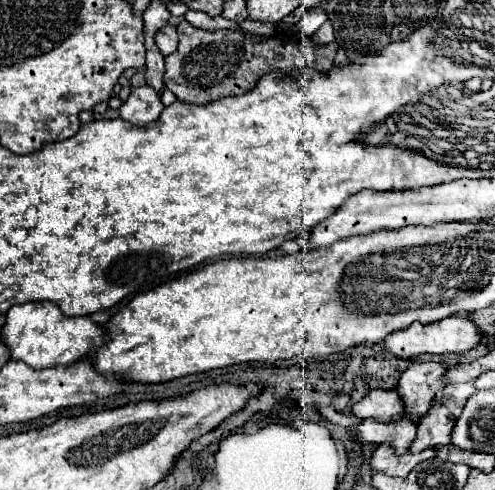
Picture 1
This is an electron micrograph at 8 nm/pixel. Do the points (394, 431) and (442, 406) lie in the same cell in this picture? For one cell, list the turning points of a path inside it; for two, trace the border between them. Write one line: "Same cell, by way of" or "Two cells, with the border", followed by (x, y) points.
Two cells, with the border (407, 453), (408, 448), (410, 447), (410, 444), (413, 442), (413, 439), (416, 435), (417, 423)

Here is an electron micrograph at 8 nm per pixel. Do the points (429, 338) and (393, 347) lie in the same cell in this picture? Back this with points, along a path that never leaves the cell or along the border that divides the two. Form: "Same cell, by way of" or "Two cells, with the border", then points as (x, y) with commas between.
Same cell, by way of (412, 338)

